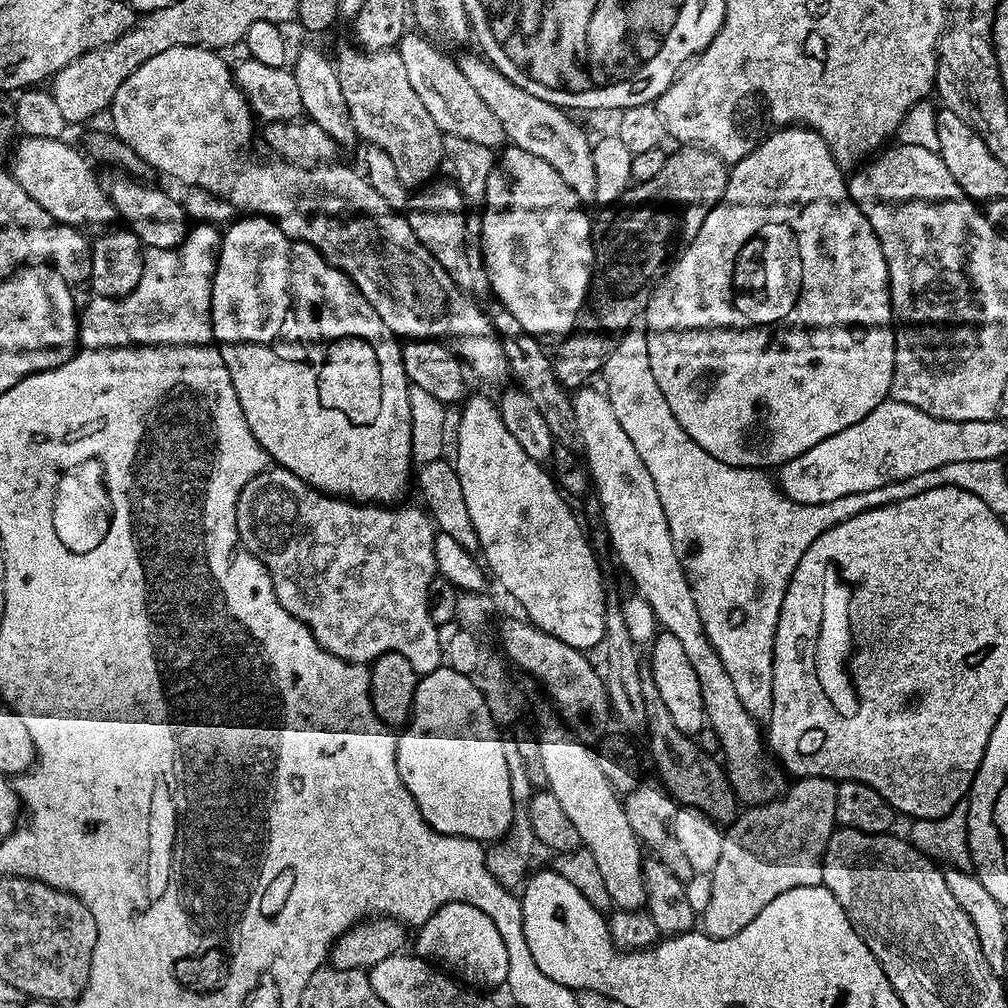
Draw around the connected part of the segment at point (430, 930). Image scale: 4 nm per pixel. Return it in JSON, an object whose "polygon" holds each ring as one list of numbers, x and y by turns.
{"polygon":[[451,900,448,904,433,908,415,931,417,931,415,955,429,962,435,962,441,969,459,977,465,985,503,985,507,981,506,944,502,942,502,934,498,934,494,922,486,918,482,910,461,900]]}

